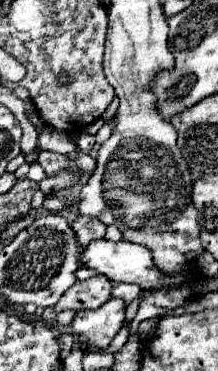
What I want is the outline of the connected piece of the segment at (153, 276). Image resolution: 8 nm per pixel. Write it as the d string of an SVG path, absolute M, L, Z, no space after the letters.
M92 240L86 248L80 250L80 264L86 268L96 270L98 274L106 276L112 282L130 282L138 284L144 290L158 290L158 288L168 288L174 284L180 284L184 278L182 276L164 276L152 262L152 252L140 244L134 242L110 242L110 240Z

